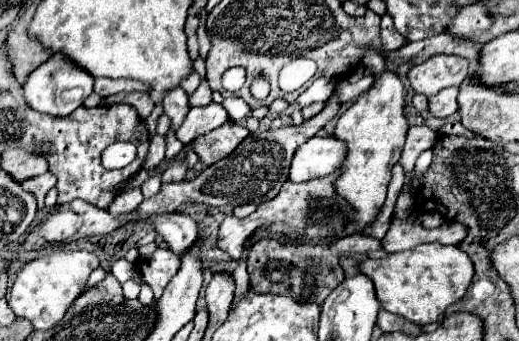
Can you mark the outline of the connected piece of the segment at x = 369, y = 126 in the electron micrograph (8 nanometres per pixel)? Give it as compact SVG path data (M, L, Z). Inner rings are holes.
M377 51L365 53L365 67L371 71L375 81L371 89L357 97L357 101L339 117L335 127L335 137L347 141L349 145L349 155L341 165L343 173L335 181L335 189L339 189L341 197L347 197L351 205L355 205L355 211L359 213L359 225L367 225L367 221L377 217L387 195L391 169L401 157L409 129L409 121L405 117L407 89L403 79L395 71L387 69L385 59L377 55Z

